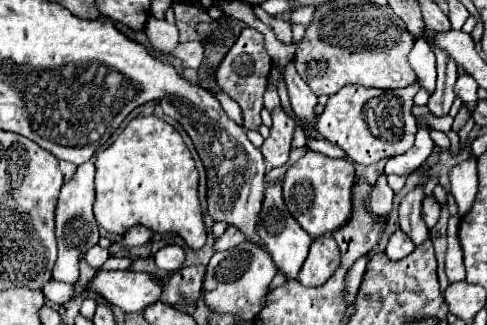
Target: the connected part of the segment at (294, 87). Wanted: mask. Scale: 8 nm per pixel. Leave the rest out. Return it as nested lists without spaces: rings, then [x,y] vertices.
[[[289,60],[287,66],[285,66],[285,84],[287,84],[287,92],[289,92],[289,100],[291,100],[291,106],[295,110],[295,114],[309,122],[311,128],[315,126],[315,120],[317,116],[313,114],[313,108],[317,104],[317,96],[311,92],[311,88],[299,78],[297,70],[295,70],[295,60]]]

